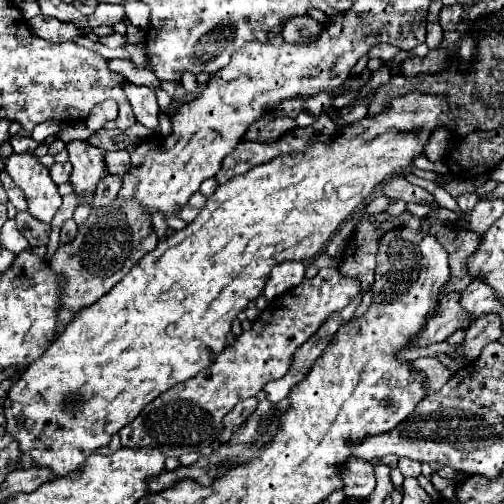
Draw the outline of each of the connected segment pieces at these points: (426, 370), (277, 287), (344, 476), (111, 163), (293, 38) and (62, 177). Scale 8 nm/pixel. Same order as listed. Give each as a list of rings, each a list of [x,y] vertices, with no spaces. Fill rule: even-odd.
[[[422,357],[422,359],[414,359],[412,367],[418,369],[418,373],[426,375],[426,393],[434,393],[440,387],[444,387],[444,383],[452,377],[450,369],[446,365],[442,365],[436,357]]]
[[[284,261],[284,263],[278,263],[270,271],[262,293],[268,301],[272,301],[272,299],[284,295],[288,289],[294,289],[296,285],[300,285],[304,278],[305,266],[302,262]]]
[[[350,459],[348,463],[344,463],[340,469],[340,479],[344,481],[344,495],[346,497],[356,497],[356,499],[366,499],[374,487],[376,487],[376,479],[374,479],[374,467],[368,461],[360,461],[360,459]]]
[[[106,151],[104,153],[104,163],[106,163],[108,173],[114,173],[114,175],[122,177],[128,171],[130,155],[128,155],[128,151]]]
[[[298,15],[298,17],[288,17],[282,23],[282,37],[288,43],[296,43],[302,37],[314,37],[322,29],[322,23],[312,19],[310,15]]]
[[[66,161],[66,163],[54,163],[52,167],[50,167],[50,177],[54,179],[54,183],[64,183],[64,181],[68,181],[70,179],[70,173],[72,173],[72,165],[70,165],[70,161]]]

